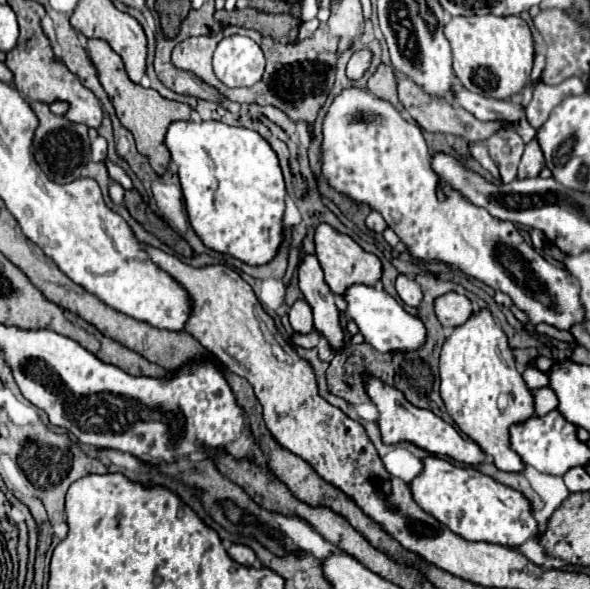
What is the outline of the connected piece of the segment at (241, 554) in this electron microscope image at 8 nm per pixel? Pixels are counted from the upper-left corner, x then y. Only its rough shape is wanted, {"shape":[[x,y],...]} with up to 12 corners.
{"shape":[[232,545],[228,555],[244,567],[256,565],[246,545]]}

